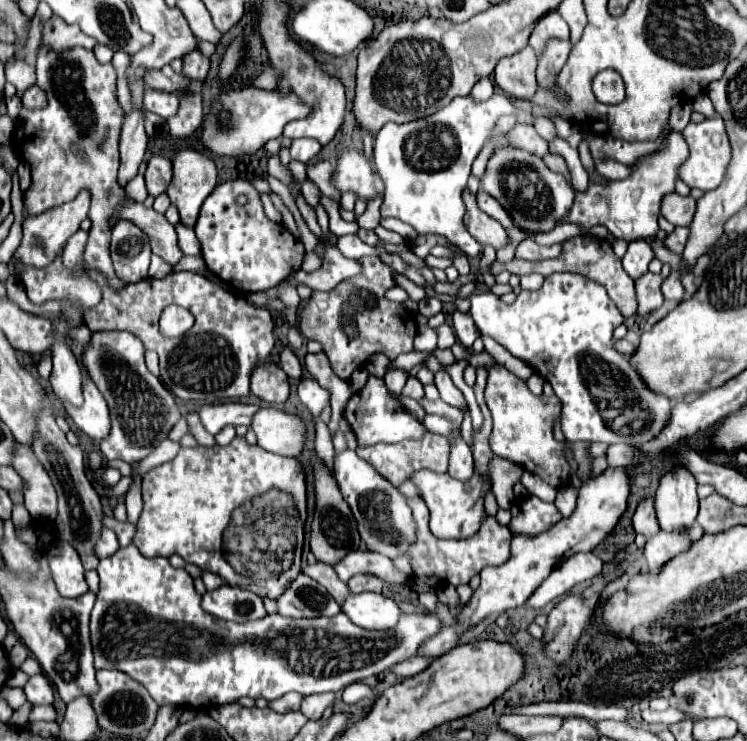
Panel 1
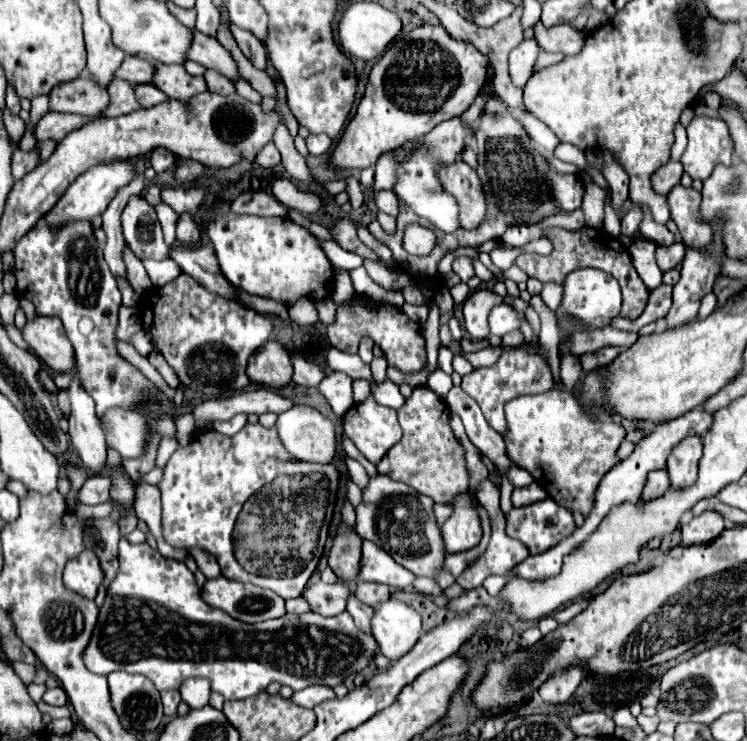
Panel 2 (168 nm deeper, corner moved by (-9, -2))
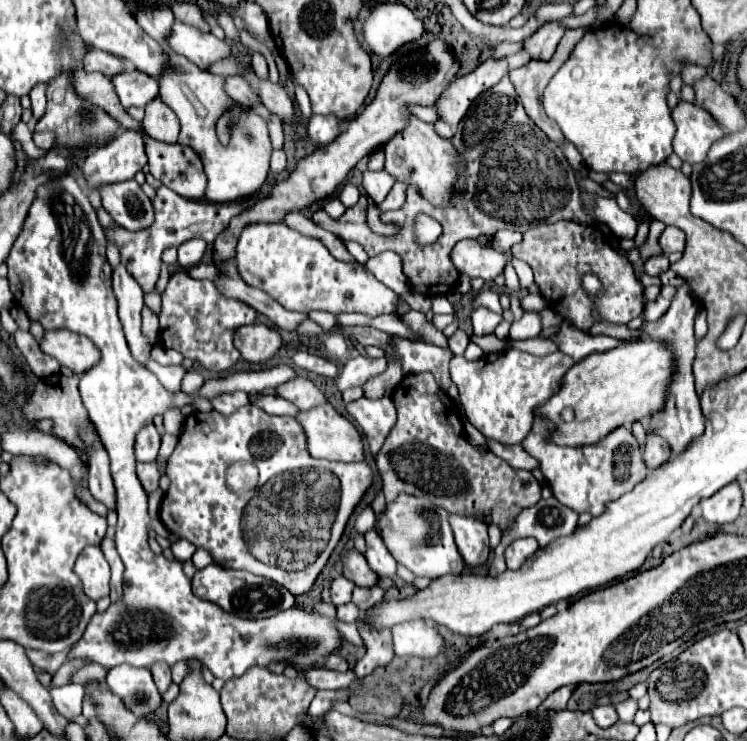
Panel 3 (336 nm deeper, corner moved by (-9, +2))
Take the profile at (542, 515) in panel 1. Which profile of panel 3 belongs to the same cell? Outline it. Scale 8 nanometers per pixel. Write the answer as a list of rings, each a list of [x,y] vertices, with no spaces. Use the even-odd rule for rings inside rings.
[[[554,496],[548,498],[548,500],[540,500],[540,502],[536,502],[536,504],[530,506],[530,508],[524,508],[524,510],[518,514],[518,518],[514,520],[514,524],[502,534],[500,544],[493,549],[492,563],[489,565],[488,570],[489,575],[497,576],[507,569],[504,560],[504,551],[516,538],[536,538],[538,544],[544,548],[544,546],[548,546],[552,540],[556,540],[556,538],[560,538],[560,536],[568,536],[572,530],[576,530],[576,526],[578,526],[578,514],[576,514],[572,508],[560,504]]]

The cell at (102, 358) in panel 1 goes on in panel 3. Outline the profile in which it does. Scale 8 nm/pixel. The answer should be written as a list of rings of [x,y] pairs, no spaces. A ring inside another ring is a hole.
[[[154,462],[150,464],[138,464],[138,478],[144,486],[144,490],[148,494],[152,494],[154,490],[158,490],[158,480],[160,480],[160,474],[158,474],[158,468]]]

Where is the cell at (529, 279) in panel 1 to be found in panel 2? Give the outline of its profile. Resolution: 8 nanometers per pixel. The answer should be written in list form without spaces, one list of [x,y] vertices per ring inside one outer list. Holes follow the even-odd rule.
[[[544,284],[540,296],[542,296],[544,304],[554,310],[562,300],[562,286],[560,284]]]

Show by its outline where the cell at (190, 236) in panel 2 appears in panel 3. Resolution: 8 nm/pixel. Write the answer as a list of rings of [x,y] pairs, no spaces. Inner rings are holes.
[[[188,240],[188,242],[184,242],[180,248],[178,248],[178,266],[180,268],[192,268],[192,266],[196,266],[200,260],[202,260],[202,256],[204,256],[204,252],[206,252],[206,242],[204,240]]]

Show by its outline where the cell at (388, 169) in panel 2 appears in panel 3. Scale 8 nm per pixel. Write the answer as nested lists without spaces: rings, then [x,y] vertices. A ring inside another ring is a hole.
[[[408,116],[406,126],[386,144],[386,172],[400,182],[418,186],[422,196],[432,204],[444,206],[450,200],[450,190],[458,180],[456,150],[450,140],[444,140],[434,132],[434,124],[422,122],[416,116]]]

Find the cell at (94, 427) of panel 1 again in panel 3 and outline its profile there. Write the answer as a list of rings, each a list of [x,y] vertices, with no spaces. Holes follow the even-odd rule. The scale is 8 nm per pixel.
[[[154,426],[142,428],[136,436],[136,460],[138,462],[154,462],[160,450],[160,434]]]

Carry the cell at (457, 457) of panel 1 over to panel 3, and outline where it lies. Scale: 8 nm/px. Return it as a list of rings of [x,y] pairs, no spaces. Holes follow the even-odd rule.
[[[524,538],[524,540],[514,540],[508,548],[506,548],[506,564],[510,570],[516,570],[524,564],[524,560],[528,560],[528,556],[532,556],[532,552],[536,552],[540,546],[536,544],[536,540],[532,538]]]

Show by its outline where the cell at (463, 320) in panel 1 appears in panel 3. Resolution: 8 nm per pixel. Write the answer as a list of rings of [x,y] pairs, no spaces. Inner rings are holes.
[[[490,288],[482,290],[482,292],[476,296],[474,304],[476,304],[476,306],[486,306],[486,308],[490,308],[492,312],[496,312],[496,314],[502,314],[500,298],[498,298],[498,294],[496,294],[494,290],[490,290]]]

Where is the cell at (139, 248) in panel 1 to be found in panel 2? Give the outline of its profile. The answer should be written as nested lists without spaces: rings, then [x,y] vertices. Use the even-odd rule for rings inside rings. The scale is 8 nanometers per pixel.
[[[134,196],[126,204],[122,212],[122,228],[124,238],[138,260],[164,260],[168,256],[156,210],[144,200],[144,196]]]

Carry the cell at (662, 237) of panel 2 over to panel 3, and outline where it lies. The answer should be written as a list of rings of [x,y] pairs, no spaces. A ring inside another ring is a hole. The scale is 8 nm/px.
[[[668,226],[662,236],[660,236],[660,246],[664,250],[664,254],[670,254],[670,252],[682,252],[684,246],[686,246],[686,234],[678,228],[672,228]]]

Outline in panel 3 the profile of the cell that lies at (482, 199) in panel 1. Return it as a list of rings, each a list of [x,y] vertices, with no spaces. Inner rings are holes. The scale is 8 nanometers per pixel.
[[[500,230],[496,232],[494,240],[492,240],[492,248],[500,250],[500,252],[508,252],[514,244],[518,244],[522,240],[522,234],[520,232],[514,232],[514,230]]]

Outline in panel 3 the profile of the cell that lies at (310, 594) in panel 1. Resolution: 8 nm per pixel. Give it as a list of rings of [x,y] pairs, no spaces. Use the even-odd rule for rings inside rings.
[[[344,576],[336,578],[336,580],[332,582],[332,586],[330,586],[330,598],[332,598],[334,606],[340,606],[340,604],[346,604],[346,602],[350,602],[354,586],[356,586],[356,584],[354,584],[352,580],[344,578]]]

